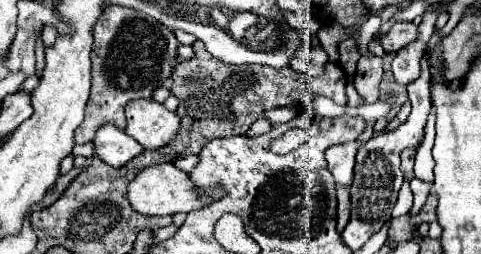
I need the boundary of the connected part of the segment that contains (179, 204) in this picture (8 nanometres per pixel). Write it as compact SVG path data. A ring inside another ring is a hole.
M154 164L144 168L136 178L128 184L128 202L130 206L144 214L144 216L166 216L166 214L176 214L176 212L190 212L198 210L200 206L206 206L214 198L220 196L220 190L214 190L214 196L204 194L202 190L192 188L188 182L188 174L180 172L174 164Z

